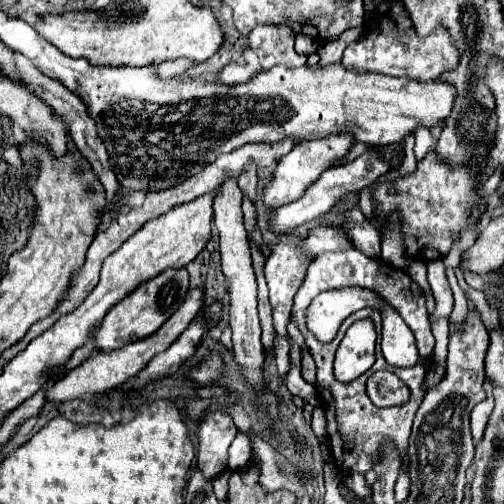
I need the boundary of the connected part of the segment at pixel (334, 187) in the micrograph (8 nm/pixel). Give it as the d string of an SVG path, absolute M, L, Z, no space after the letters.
M369 151L369 155L361 155L355 161L347 163L347 165L339 165L339 167L329 167L321 173L321 177L303 193L301 199L287 203L279 209L273 211L271 219L269 219L269 231L275 235L287 235L289 231L293 231L299 225L311 223L315 219L319 219L321 215L329 213L331 207L335 205L335 201L341 199L341 195L345 195L345 191L361 191L363 187L371 185L379 175L387 173L389 165L383 159L377 159L377 153Z

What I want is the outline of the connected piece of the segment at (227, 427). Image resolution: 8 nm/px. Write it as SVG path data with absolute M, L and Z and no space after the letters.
M207 413L201 421L199 445L197 445L197 467L209 479L217 477L227 469L227 451L237 437L237 427L227 413Z

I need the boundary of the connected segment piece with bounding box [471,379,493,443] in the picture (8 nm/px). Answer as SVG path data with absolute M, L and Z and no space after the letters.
M485 379L483 389L485 389L487 397L485 397L485 401L481 401L481 403L473 409L473 413L471 413L471 431L473 431L475 443L481 441L483 429L485 429L485 425L487 425L487 419L489 419L491 411L493 411L493 381L491 381L491 379Z

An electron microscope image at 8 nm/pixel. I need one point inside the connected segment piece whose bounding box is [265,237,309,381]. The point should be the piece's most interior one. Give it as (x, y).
(285, 269)

